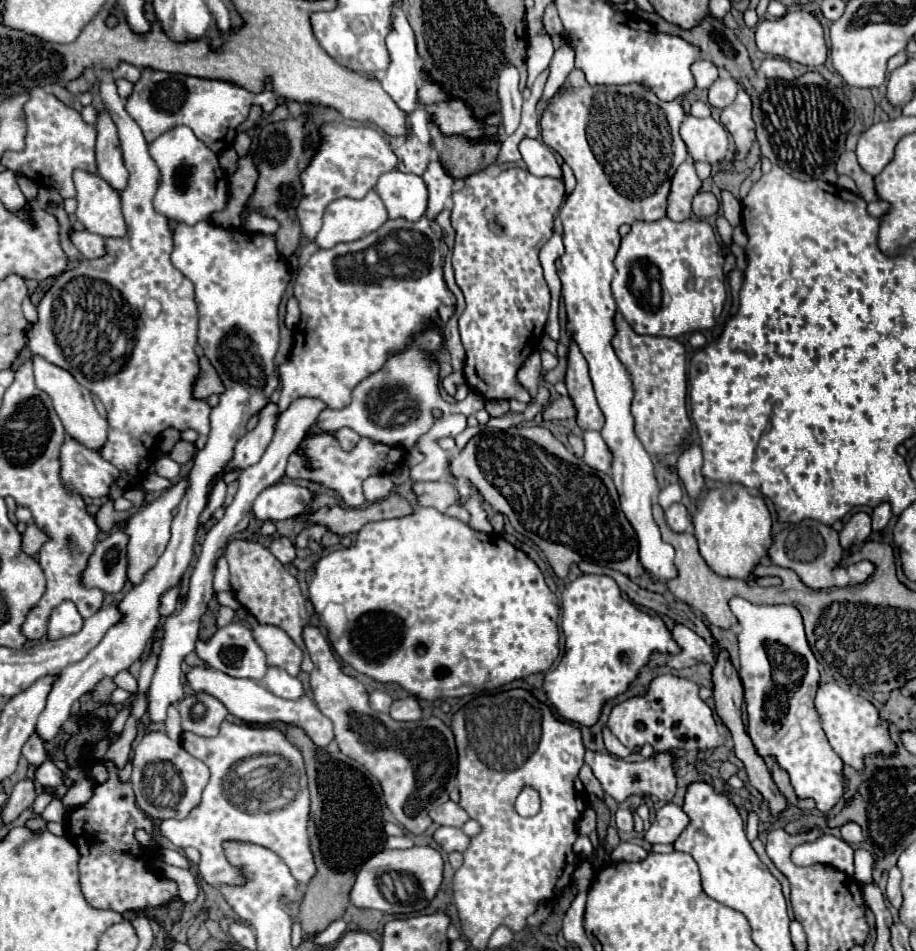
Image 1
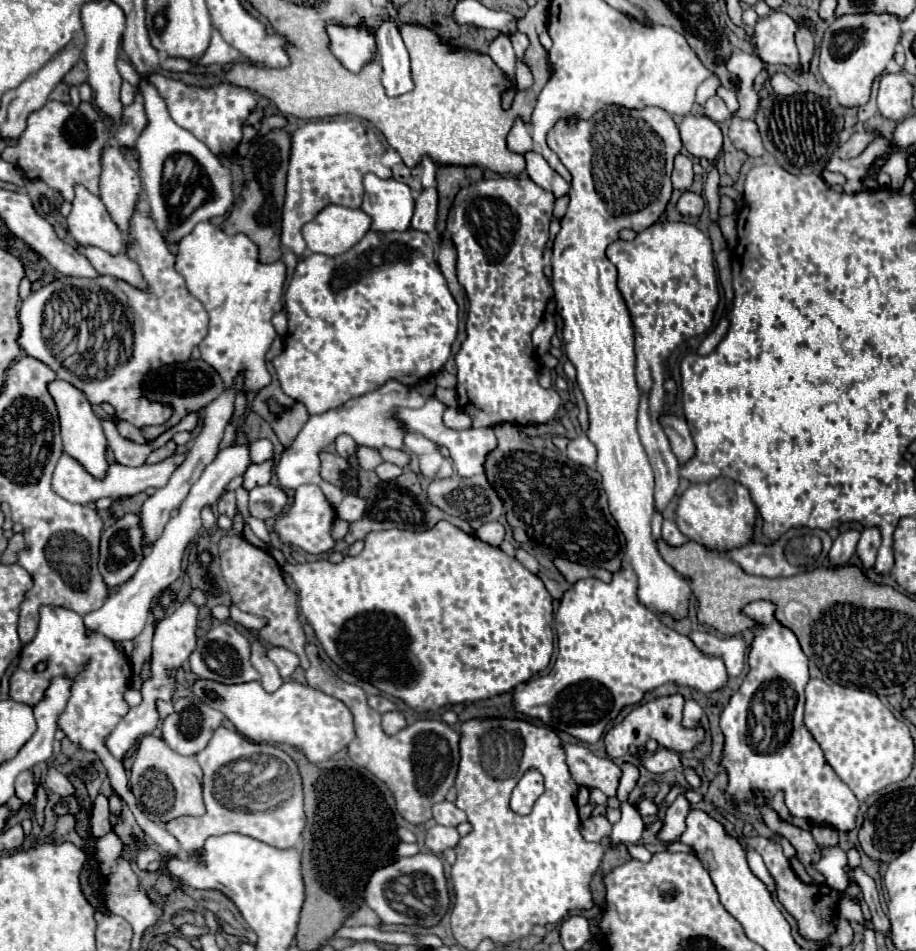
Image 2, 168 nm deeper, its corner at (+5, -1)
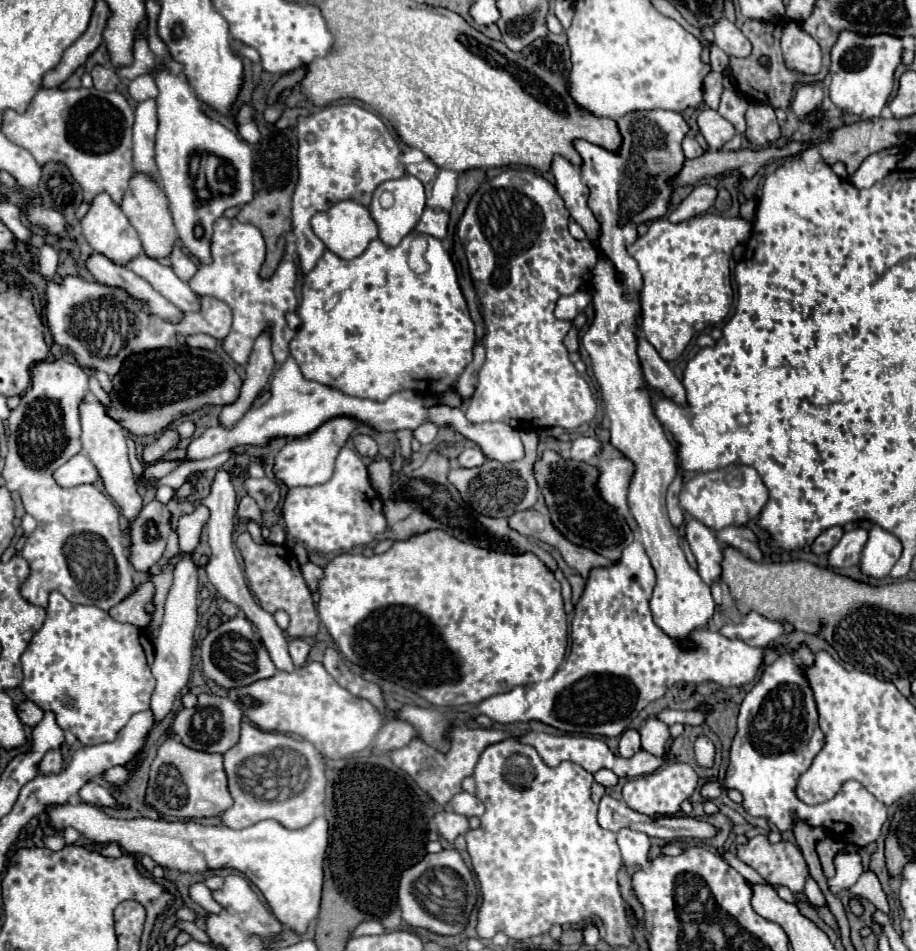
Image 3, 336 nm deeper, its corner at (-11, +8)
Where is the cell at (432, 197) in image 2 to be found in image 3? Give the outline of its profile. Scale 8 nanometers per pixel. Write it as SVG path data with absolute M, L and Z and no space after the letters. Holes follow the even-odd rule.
M426 208L414 230L442 240L446 236L446 228L448 228L448 212L434 212L432 208Z

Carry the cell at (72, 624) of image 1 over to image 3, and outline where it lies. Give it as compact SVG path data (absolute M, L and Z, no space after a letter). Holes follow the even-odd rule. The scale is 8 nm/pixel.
M60 592L50 594L46 612L48 616L44 626L32 636L22 654L22 694L44 712L54 712L58 726L62 730L70 730L84 746L113 742L134 714L150 708L150 696L156 684L154 676L150 674L150 666L154 662L152 642L146 638L144 630L132 624L116 622L112 616L108 616L108 612L96 606L72 604Z

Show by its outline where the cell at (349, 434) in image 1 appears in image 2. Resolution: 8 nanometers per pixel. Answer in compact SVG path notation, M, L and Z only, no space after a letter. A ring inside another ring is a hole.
M340 435L340 437L336 437L334 443L336 443L336 451L338 451L338 455L344 457L344 459L350 459L350 457L354 455L354 451L356 451L356 443L354 443L354 439L348 437L348 435Z

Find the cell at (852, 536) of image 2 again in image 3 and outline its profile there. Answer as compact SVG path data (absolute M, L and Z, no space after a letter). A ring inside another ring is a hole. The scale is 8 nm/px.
M854 528L846 532L840 542L828 552L828 566L830 568L848 568L860 562L862 548L868 540L868 532L862 528Z

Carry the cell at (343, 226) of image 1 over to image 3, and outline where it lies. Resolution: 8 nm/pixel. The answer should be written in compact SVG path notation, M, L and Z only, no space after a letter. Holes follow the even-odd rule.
M342 200L338 204L334 204L328 212L316 214L312 218L312 230L324 242L324 246L330 252L334 252L336 256L340 256L342 260L360 256L366 250L366 246L378 238L378 226L372 220L368 208L358 202L352 202L352 200Z

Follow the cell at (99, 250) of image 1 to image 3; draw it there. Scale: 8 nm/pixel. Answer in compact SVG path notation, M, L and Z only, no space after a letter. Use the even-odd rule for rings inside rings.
M140 254L126 268L130 268L140 278L144 278L156 292L160 292L166 300L170 300L182 312L198 312L200 310L200 298L196 296L196 292L192 292L190 286L184 280L180 280L172 272L172 268L164 266L162 262L152 260L146 254Z

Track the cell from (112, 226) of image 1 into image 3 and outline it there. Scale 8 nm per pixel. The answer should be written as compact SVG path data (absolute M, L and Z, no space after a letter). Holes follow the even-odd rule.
M104 192L94 198L88 214L82 218L82 234L94 252L104 254L114 264L126 266L128 262L132 262L136 256L142 254L142 244L140 244L140 238L136 236L136 230L124 216L122 208L118 204L114 204L112 198Z

